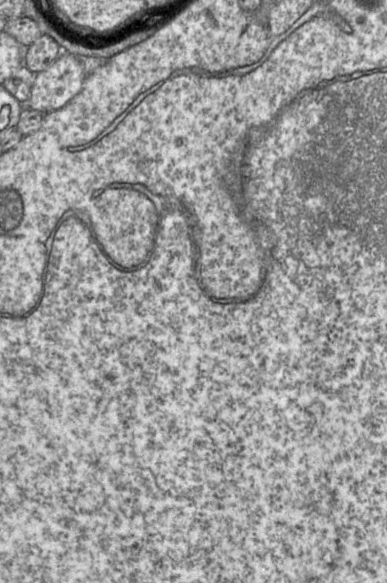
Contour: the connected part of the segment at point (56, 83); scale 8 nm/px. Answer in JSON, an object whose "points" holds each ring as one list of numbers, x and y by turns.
{"points":[[62,52,49,68,37,74,27,107,42,114,59,110,80,93,85,80,80,58]]}

